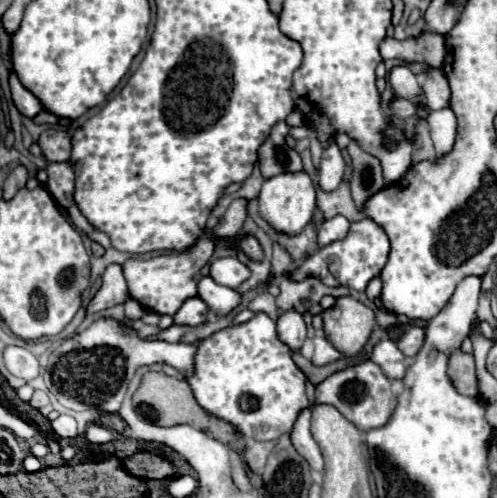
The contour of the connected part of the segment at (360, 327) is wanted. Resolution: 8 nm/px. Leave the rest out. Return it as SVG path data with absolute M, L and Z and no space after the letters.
M342 296L336 300L336 304L328 310L322 312L322 320L324 320L324 330L326 330L326 338L346 356L356 356L364 344L368 342L370 334L372 334L372 328L374 328L374 312L362 304L360 300L352 298L352 296Z

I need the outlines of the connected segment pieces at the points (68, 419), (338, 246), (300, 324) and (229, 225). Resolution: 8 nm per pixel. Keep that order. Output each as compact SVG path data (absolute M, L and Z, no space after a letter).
M66 414L58 416L56 420L52 420L52 428L54 428L54 432L60 438L74 438L74 436L78 436L78 432L76 432L76 420L72 416L66 416Z
M364 218L350 226L350 232L344 240L332 242L332 244L320 248L314 256L306 258L304 264L292 274L292 278L304 280L308 276L314 276L314 278L322 280L326 286L346 286L346 288L364 292L368 282L374 276L378 276L380 270L384 268L384 264L388 260L388 252L390 252L390 242L388 242L386 232L378 224L374 224L370 218Z
M288 310L288 312L280 314L278 336L292 350L298 350L302 346L302 342L306 340L306 324L304 324L302 314L298 314L296 310Z
M234 200L226 214L220 218L218 226L212 230L212 236L224 238L224 236L234 236L242 230L242 224L246 220L246 200Z

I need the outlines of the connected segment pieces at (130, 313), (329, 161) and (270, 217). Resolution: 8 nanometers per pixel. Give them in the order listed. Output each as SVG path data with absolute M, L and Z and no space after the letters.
M130 298L130 300L124 302L124 310L126 310L126 316L128 316L130 320L136 320L136 318L140 318L140 316L144 314L142 304L140 304L138 300L134 300L134 298Z
M330 138L328 148L324 150L322 164L320 164L320 174L318 174L318 184L324 192L332 192L340 186L340 182L344 178L344 166L346 164L344 164L344 158L340 154L340 148Z
M300 170L300 172L284 172L278 176L272 176L264 182L260 196L260 214L280 232L286 234L298 234L300 230L304 230L304 226L312 220L314 208L316 208L316 190L314 190L314 182L308 176L308 172Z

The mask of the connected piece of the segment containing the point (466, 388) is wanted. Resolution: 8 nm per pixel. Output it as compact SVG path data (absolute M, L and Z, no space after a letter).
M456 350L450 356L448 364L448 376L456 390L466 396L478 396L478 384L476 384L476 368L474 368L474 358L472 354L464 354Z

